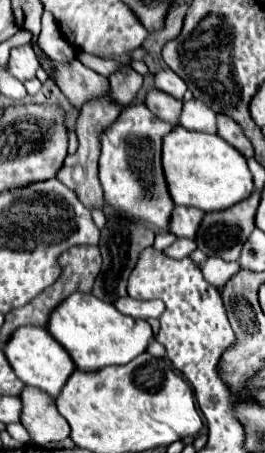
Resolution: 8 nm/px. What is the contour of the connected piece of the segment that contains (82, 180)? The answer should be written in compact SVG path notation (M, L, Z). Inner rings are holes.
M109 96L105 98L99 98L99 100L93 100L89 104L83 106L77 122L75 122L75 130L77 130L77 138L79 138L79 148L77 148L77 154L73 156L67 156L63 168L59 170L57 178L67 186L71 188L79 200L89 208L101 208L103 206L103 190L99 186L99 180L97 180L97 158L99 158L99 132L105 130L115 118L117 114L121 112L121 106L113 104Z

